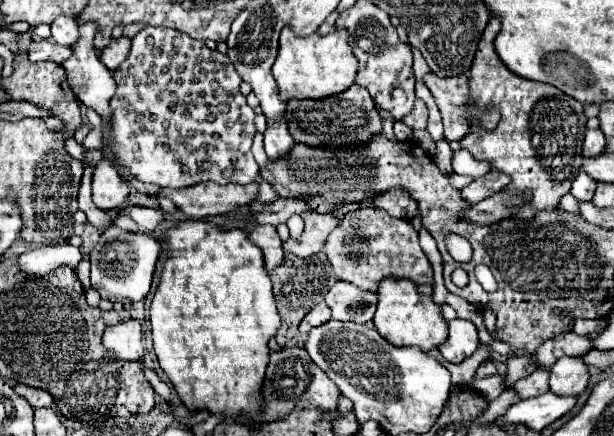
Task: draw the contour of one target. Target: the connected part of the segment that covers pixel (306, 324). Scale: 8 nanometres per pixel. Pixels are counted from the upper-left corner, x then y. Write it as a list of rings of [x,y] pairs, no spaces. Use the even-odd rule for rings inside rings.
[[[321,301],[319,305],[315,305],[315,307],[305,315],[305,319],[303,319],[301,325],[299,325],[299,333],[301,333],[301,335],[307,335],[313,327],[319,327],[321,323],[327,323],[329,319],[331,319],[329,307]]]

